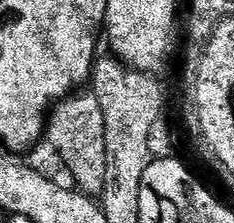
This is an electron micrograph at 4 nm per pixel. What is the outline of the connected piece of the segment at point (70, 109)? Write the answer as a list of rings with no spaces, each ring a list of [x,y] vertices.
[[[80,90],[68,96],[67,99],[59,101],[47,117],[45,140],[55,144],[55,152],[59,155],[60,162],[67,167],[68,174],[75,179],[74,187],[92,198],[98,197],[105,186],[107,155],[105,154],[105,114],[101,114],[101,102],[97,102],[94,92]]]

